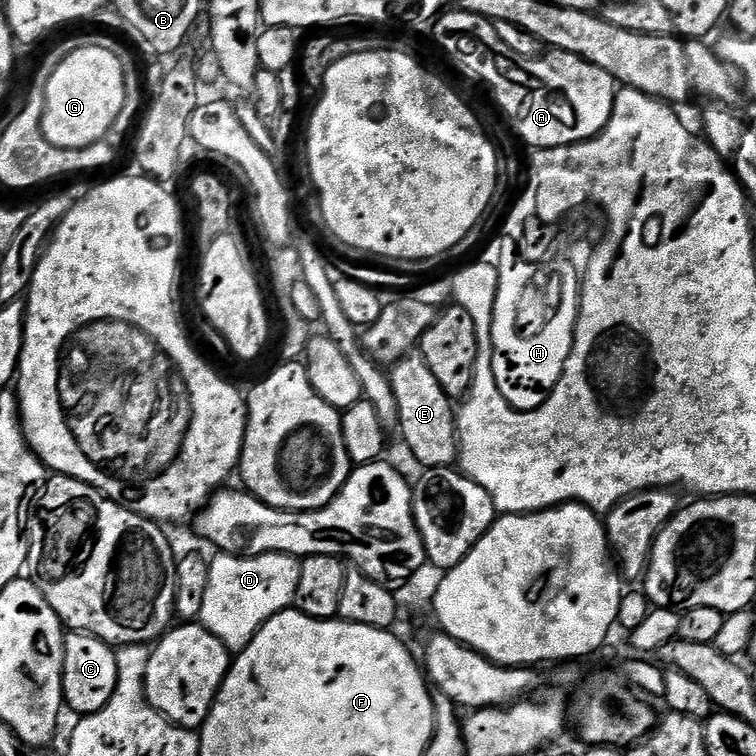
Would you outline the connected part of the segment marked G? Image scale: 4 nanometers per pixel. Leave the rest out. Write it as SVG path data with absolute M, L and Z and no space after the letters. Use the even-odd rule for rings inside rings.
M90 46L82 50L74 50L70 58L62 62L54 70L54 74L44 84L44 117L42 118L42 130L44 137L54 146L59 148L85 148L91 144L105 139L108 131L123 117L122 102L126 98L126 86L122 78L122 65L118 58L110 54L110 50Z

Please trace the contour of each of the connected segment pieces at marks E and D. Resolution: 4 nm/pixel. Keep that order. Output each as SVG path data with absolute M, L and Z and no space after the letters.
M418 354L403 356L391 365L390 379L394 398L398 398L399 435L404 435L404 444L412 451L421 469L451 468L458 460L458 433L456 430L457 413L453 401L438 386L430 366Z
M271 552L270 554L262 554L261 556L230 556L227 554L216 554L216 557L211 557L210 563L208 565L208 569L210 570L210 586L206 586L206 598L202 601L202 614L199 618L199 623L203 624L206 630L210 630L210 634L214 634L214 638L218 638L221 642L223 642L229 650L229 653L238 654L243 648L252 641L253 638L258 634L258 630L262 630L262 626L265 622L269 620L274 614L278 614L279 612L289 611L296 603L296 591L298 590L298 578L300 577L300 565L301 561L297 559L295 556L287 556L286 554L282 554L281 552Z

